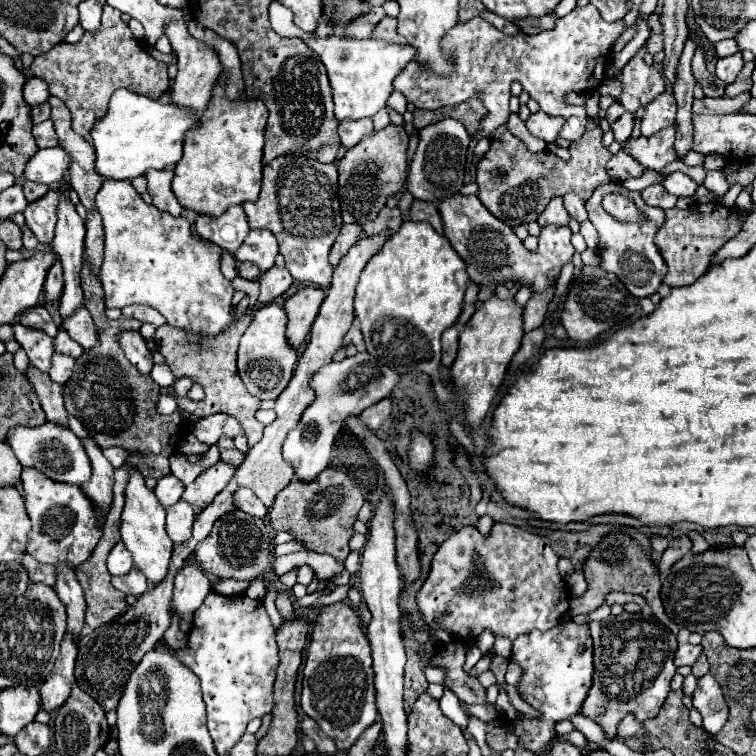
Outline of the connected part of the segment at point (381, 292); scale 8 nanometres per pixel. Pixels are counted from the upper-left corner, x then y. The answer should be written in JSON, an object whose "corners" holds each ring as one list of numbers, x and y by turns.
{"corners":[[403,222,399,232,387,238,383,248,361,272,355,294,355,314,361,322,367,352,379,364,389,366,399,374,425,372,431,378,437,378,441,366,441,334,453,326,461,314,469,276,465,272,465,262,453,250,449,240,429,226,429,222]]}

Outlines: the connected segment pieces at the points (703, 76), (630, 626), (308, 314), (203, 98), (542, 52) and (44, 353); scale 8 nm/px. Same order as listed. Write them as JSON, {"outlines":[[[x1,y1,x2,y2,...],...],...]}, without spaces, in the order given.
{"outlines":[[[697,48,695,56,693,56,693,76,695,80,701,84,705,96,711,96,711,98,721,98,725,94,725,82,717,80,707,68,705,68,705,52,703,48]],[[619,614,619,616,609,616,607,620,601,622,589,622,591,638,593,638,593,686,583,702,581,714,597,722,605,734,607,740,617,738,617,726,619,722,627,716,633,714,637,722,645,722,649,718,655,718,669,694,669,682,673,674,677,672,673,664,673,656,677,650,677,638,671,634,667,626,663,626,655,616,643,616,639,614]],[[307,286,287,298,285,302,285,312,289,316,287,336,295,348,303,346,303,340,309,334,313,320,317,318,323,298,325,298,325,292,315,286]],[[173,20,173,22,167,22,165,24,165,34,167,38,171,40,171,46,179,58,179,72,173,80,173,86,169,90,169,102,175,104,175,106,181,106,185,110,193,110,193,112,203,112,205,110,205,104,209,102,209,96,211,96,211,90,213,90,213,84,217,82,219,74,221,74,221,62,219,62,219,56,207,48,205,44,197,42,187,27,187,22,182,20]],[[587,4,583,8,577,6,567,16,559,18,551,30,543,30,535,36,507,36,487,20,473,18,451,28,451,32,447,32,441,40,441,50,453,56,455,62,451,74,439,76,417,60,411,60,407,68,395,78,393,88,401,92,415,108,423,110,439,110,453,102,467,102,471,98,481,100,489,114,481,122,481,130,475,136,475,140,479,140,489,138,493,128,507,122,511,98,509,88,513,80,519,80,523,84,523,90,527,90,529,96,539,102,545,114,565,118,559,136,567,140,577,140,579,136,583,136,587,114,583,106,565,104,563,94,589,92,601,84,605,74,605,60,623,30,625,24,621,20,605,22,593,4]],[[15,324,15,340,21,344,21,348,27,352,29,362,43,372,49,370,49,358,53,356,53,340,35,328,25,328,23,324]]]}

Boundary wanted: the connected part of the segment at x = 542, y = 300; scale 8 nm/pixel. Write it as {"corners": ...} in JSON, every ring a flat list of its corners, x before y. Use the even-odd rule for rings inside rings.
{"corners":[[555,284,549,288,549,290,543,290,543,292,535,292,527,306,525,306,525,314,523,314,523,326,525,326,525,332,533,330,533,328,539,328,545,320,545,314,547,314,547,306,549,302,553,300,555,296]]}

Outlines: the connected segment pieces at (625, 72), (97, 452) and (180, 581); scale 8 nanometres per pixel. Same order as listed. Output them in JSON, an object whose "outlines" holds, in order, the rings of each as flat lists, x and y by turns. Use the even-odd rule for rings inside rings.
{"outlines":[[[644,45,617,76,623,84,623,92,617,96,617,102,629,112,641,112,655,96,665,92,663,76,653,66,645,64,645,53]],[[83,438,81,440,85,446,85,452,91,460,91,468,93,474,91,478,81,484,83,492,95,502,97,510,101,516,107,514,107,510,111,508,111,500,113,500,113,466,109,464,109,460,103,456,101,448,97,448,97,444,91,438]],[[191,562,175,576,175,590,171,596,171,614,177,614,181,622,191,622,205,596,211,592,207,576]]]}

